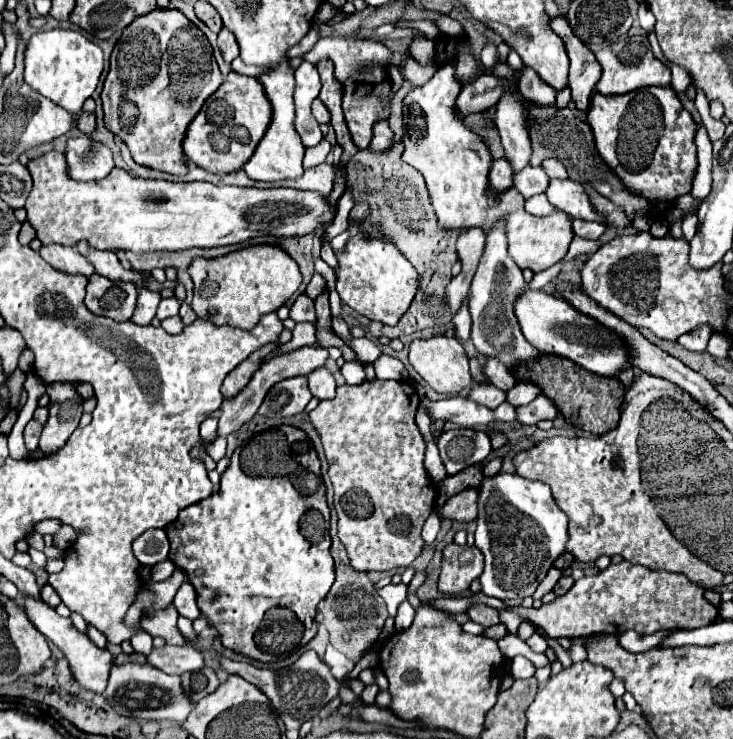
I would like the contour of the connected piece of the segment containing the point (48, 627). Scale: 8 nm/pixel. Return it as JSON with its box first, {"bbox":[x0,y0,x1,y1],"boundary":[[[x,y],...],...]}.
{"bbox":[25,598,113,694],"boundary":[[[27,598],[27,600],[25,600],[25,612],[27,612],[29,620],[37,626],[37,630],[39,630],[43,636],[45,636],[47,640],[51,640],[57,648],[63,650],[65,658],[69,660],[69,666],[71,666],[71,672],[73,672],[75,680],[77,680],[83,688],[103,694],[103,692],[105,692],[105,686],[107,686],[107,680],[109,680],[109,670],[111,670],[111,664],[113,664],[111,652],[109,652],[107,648],[97,648],[97,646],[89,640],[87,634],[79,632],[79,630],[73,626],[71,618],[61,618],[61,616],[57,616],[57,612],[55,612],[51,606],[47,606],[45,602],[41,602],[41,600],[31,600],[31,598]]]}

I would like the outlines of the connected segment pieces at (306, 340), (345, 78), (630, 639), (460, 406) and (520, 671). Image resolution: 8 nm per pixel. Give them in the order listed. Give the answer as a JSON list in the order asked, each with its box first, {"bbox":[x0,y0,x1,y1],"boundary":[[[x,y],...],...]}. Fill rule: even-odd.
[{"bbox":[277,322,315,355],"boundary":[[[309,322],[295,324],[291,342],[287,342],[287,344],[279,346],[279,348],[277,348],[277,355],[291,352],[291,350],[301,348],[301,346],[307,346],[307,344],[315,344],[315,326],[313,326],[313,324],[309,324]]]},{"bbox":[305,36,391,150],"boundary":[[[325,36],[321,38],[309,54],[305,54],[305,60],[311,64],[319,64],[323,60],[331,60],[335,66],[335,76],[343,86],[343,114],[347,128],[351,132],[351,140],[357,148],[365,150],[371,144],[373,138],[373,126],[385,118],[389,118],[391,112],[391,82],[387,78],[387,66],[389,66],[389,48],[383,42],[377,40],[353,40],[353,38],[333,38]]]},{"bbox":[619,632,669,652],"boundary":[[[623,632],[619,636],[619,644],[629,652],[645,652],[645,650],[655,648],[667,634],[669,632],[657,632],[657,634],[651,634],[651,636],[641,636],[641,634],[635,634],[635,632]]]},{"bbox":[423,396,515,428],"boundary":[[[451,396],[443,400],[429,400],[423,398],[423,408],[433,420],[449,420],[463,428],[477,428],[487,426],[493,420],[499,422],[515,422],[515,408],[509,402],[503,402],[497,410],[485,408],[465,396]]]},{"bbox":[511,656,535,678],"boundary":[[[515,656],[511,660],[511,676],[513,678],[531,678],[533,672],[535,672],[535,668],[525,656]]]}]

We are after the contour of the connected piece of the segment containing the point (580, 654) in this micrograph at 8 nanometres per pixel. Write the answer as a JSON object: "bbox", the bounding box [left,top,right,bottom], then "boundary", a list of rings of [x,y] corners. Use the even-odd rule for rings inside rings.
{"bbox":[568,638,587,663],"boundary":[[[581,638],[581,644],[577,644],[577,642],[574,642],[568,652],[570,653],[570,657],[574,663],[586,661],[587,651],[585,648],[585,639]]]}

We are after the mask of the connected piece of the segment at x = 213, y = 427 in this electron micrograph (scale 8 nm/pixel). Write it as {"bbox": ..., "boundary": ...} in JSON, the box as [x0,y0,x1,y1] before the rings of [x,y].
{"bbox":[201,418,217,440],"boundary":[[[207,418],[201,424],[201,438],[203,440],[213,440],[217,434],[217,418]]]}

